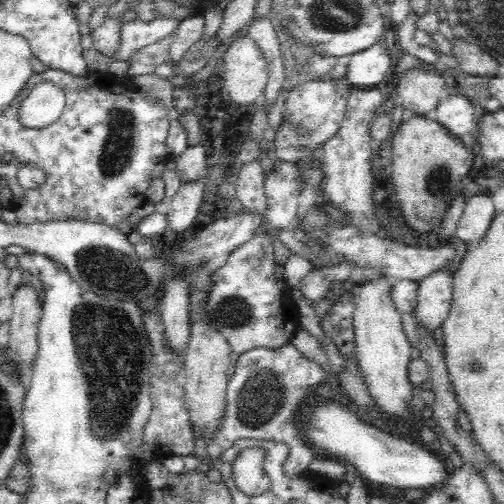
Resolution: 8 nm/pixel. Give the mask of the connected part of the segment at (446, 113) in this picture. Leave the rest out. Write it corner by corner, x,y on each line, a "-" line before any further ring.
444,96
437,107
426,115
426,118
439,122
446,127
450,134
456,138
475,134
477,122
473,120
474,102
466,96

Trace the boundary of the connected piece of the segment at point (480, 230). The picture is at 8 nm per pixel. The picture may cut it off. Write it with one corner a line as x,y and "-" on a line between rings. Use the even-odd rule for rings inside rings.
489,190
482,191
465,202
456,237
466,243
469,249
473,249
486,237
496,212

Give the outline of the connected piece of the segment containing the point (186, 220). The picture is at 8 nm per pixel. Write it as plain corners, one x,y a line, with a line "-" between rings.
192,180
181,182
177,194
173,198
172,209
167,215
168,227
175,233
187,232
197,222
202,198
204,195
204,182

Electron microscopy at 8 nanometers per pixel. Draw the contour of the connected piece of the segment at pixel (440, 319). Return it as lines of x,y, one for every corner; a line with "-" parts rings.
438,270
418,282
416,306
413,322
428,330
436,330
443,325
450,312
453,297
453,276

